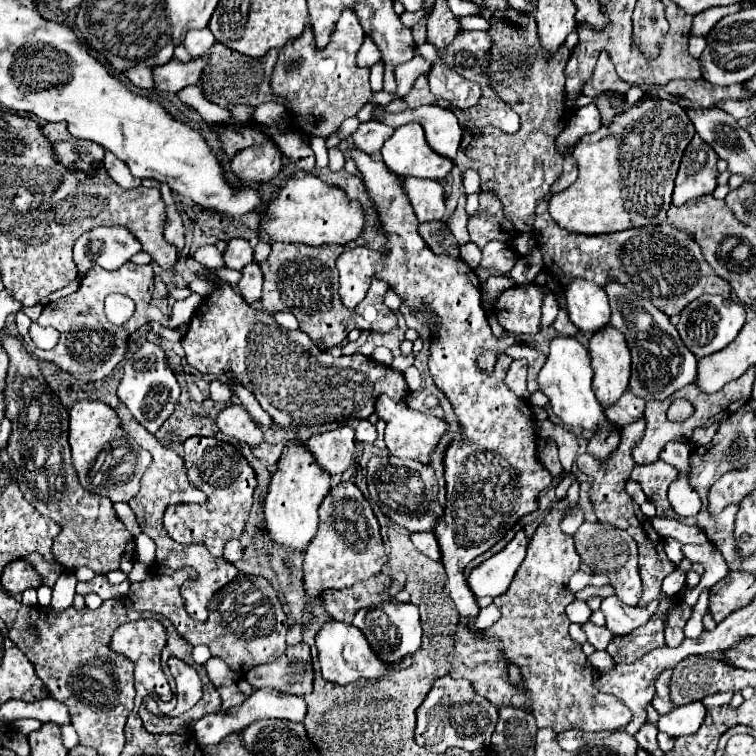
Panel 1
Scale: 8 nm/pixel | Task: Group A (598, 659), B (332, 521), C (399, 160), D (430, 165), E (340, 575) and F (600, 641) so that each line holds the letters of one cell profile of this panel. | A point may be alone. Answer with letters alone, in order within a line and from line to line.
A
B E
C D
F

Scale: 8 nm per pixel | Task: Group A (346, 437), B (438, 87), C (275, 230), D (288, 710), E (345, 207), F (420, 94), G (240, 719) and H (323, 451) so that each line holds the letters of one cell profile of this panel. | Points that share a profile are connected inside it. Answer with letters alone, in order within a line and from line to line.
A H
B
C E
D G
F

